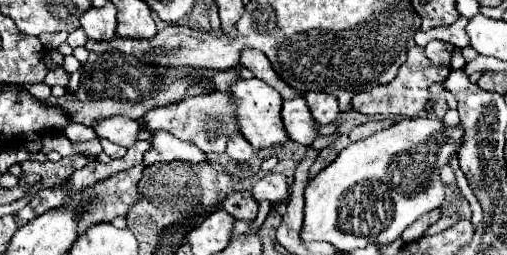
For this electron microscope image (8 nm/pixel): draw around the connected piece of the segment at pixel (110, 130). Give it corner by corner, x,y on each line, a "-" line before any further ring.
111,116
101,120
95,126
95,132
99,138
107,138
123,148
131,148
135,142
139,142
139,134
143,132
143,126
137,120
125,116

